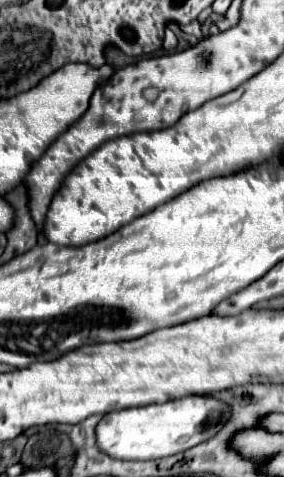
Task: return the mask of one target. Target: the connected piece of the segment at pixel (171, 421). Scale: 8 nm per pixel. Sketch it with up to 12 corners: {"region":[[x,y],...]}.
{"region":[[210,395],[112,411],[98,447],[162,459],[212,439],[232,409]]}

